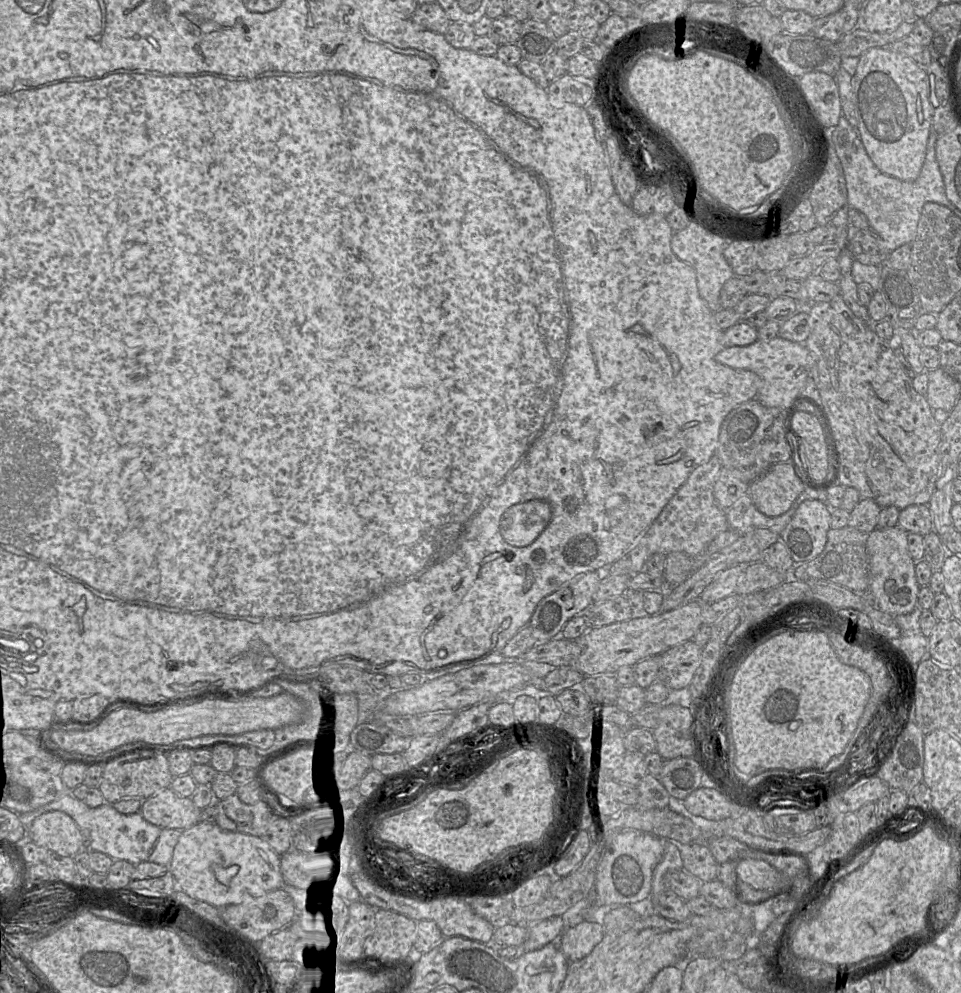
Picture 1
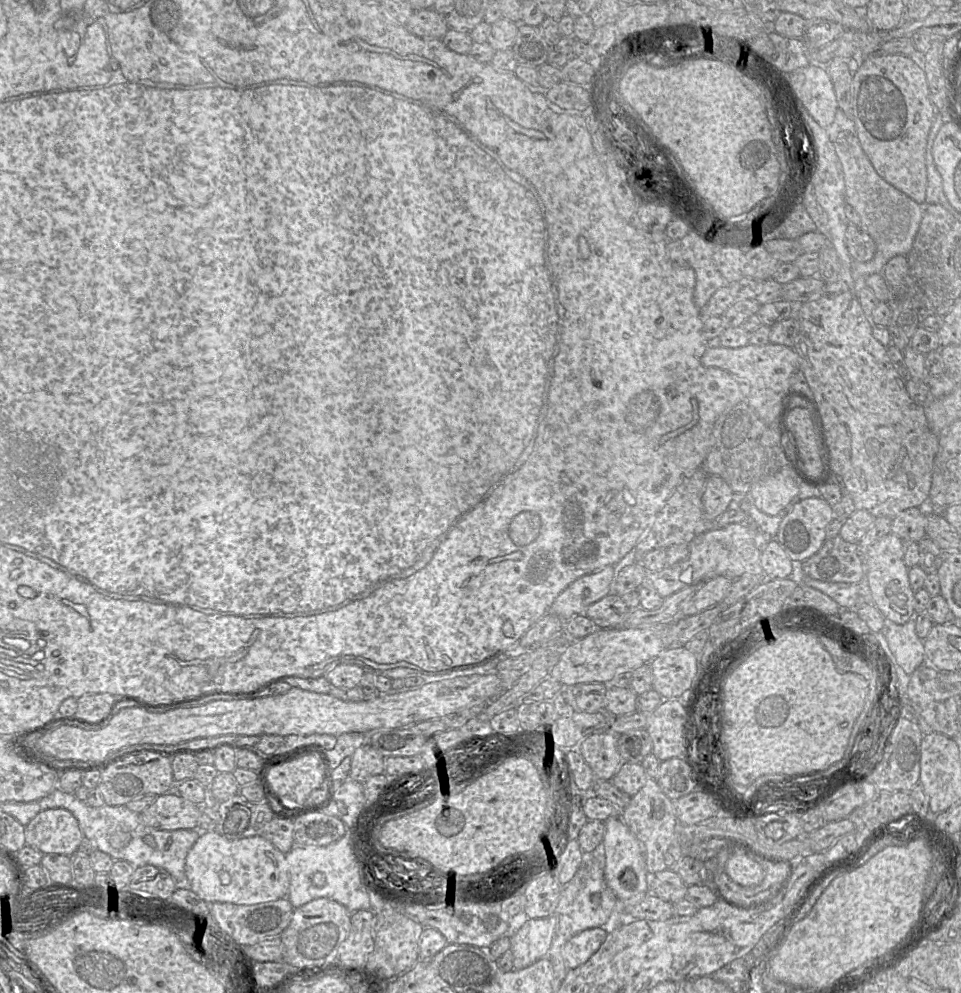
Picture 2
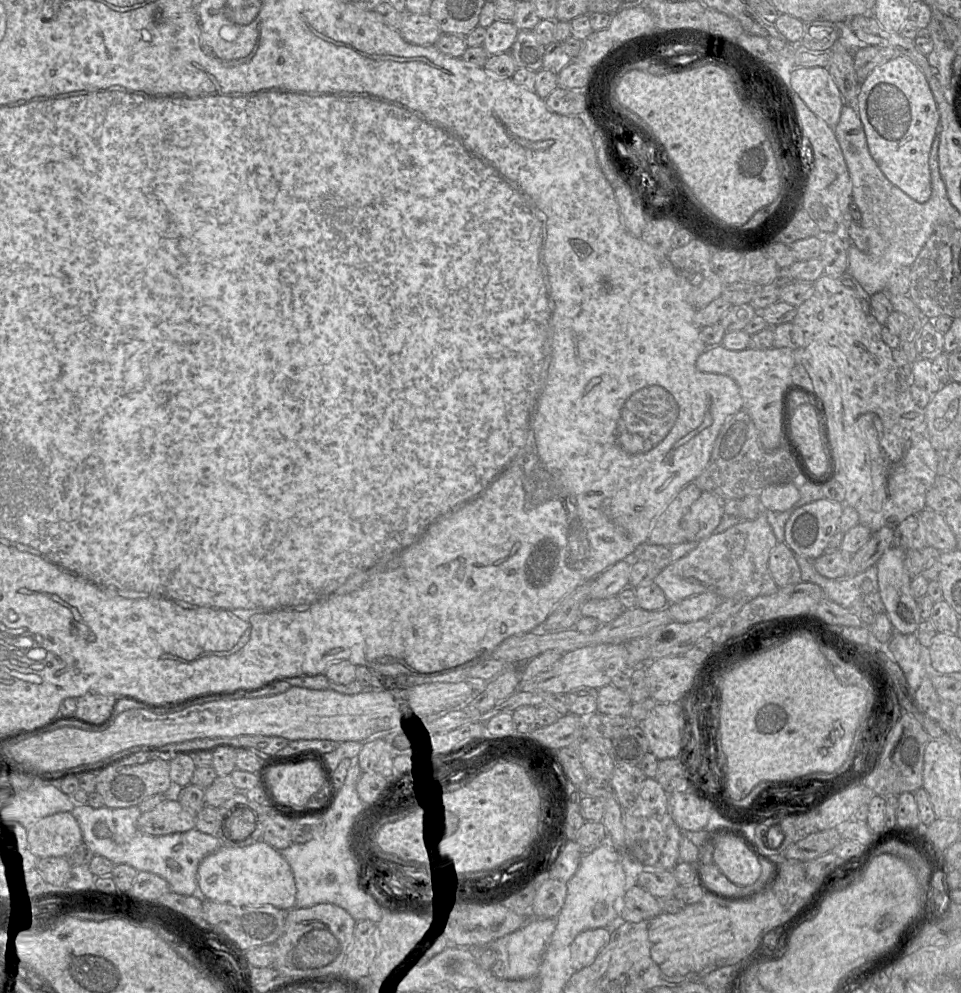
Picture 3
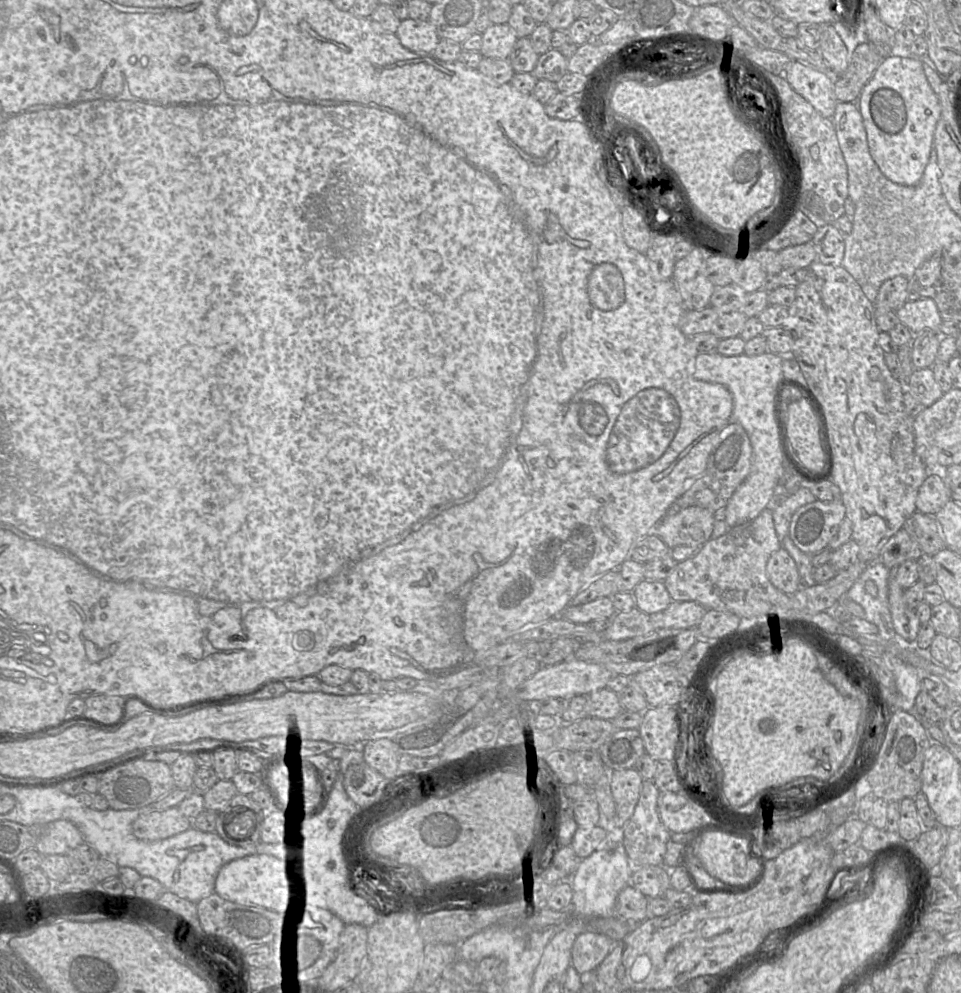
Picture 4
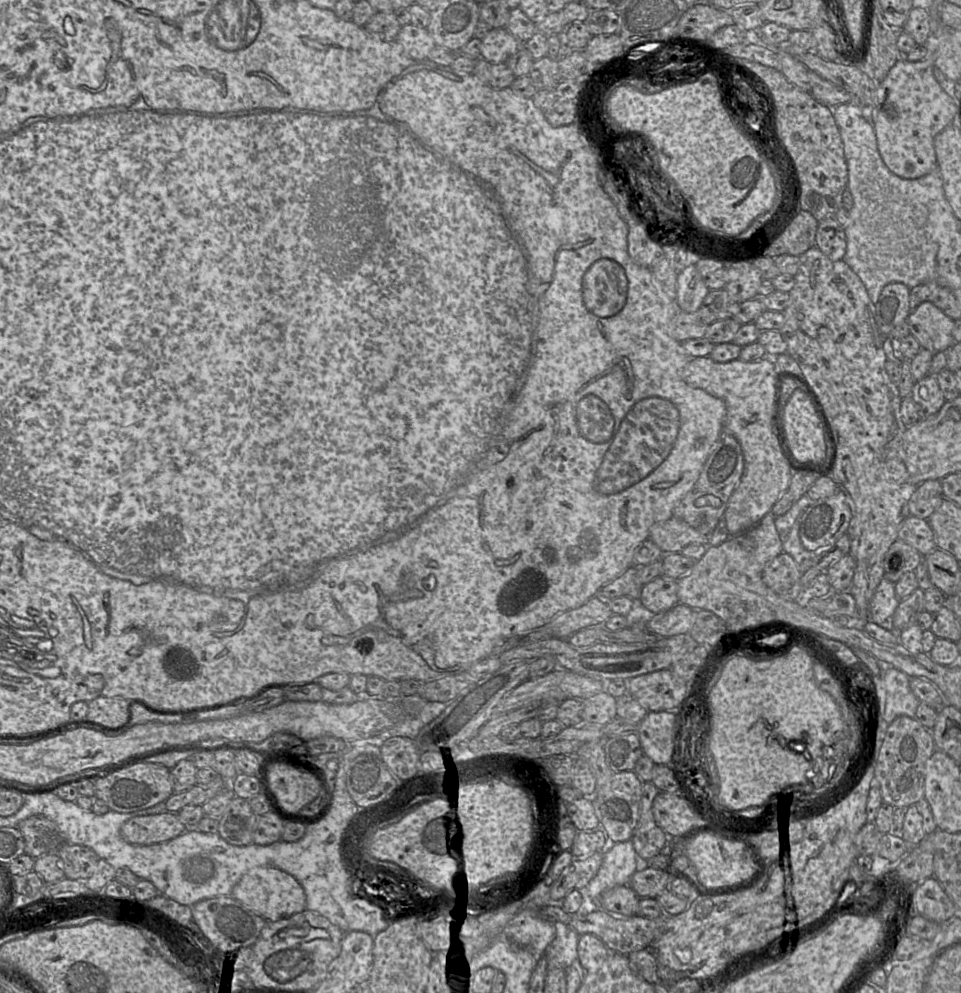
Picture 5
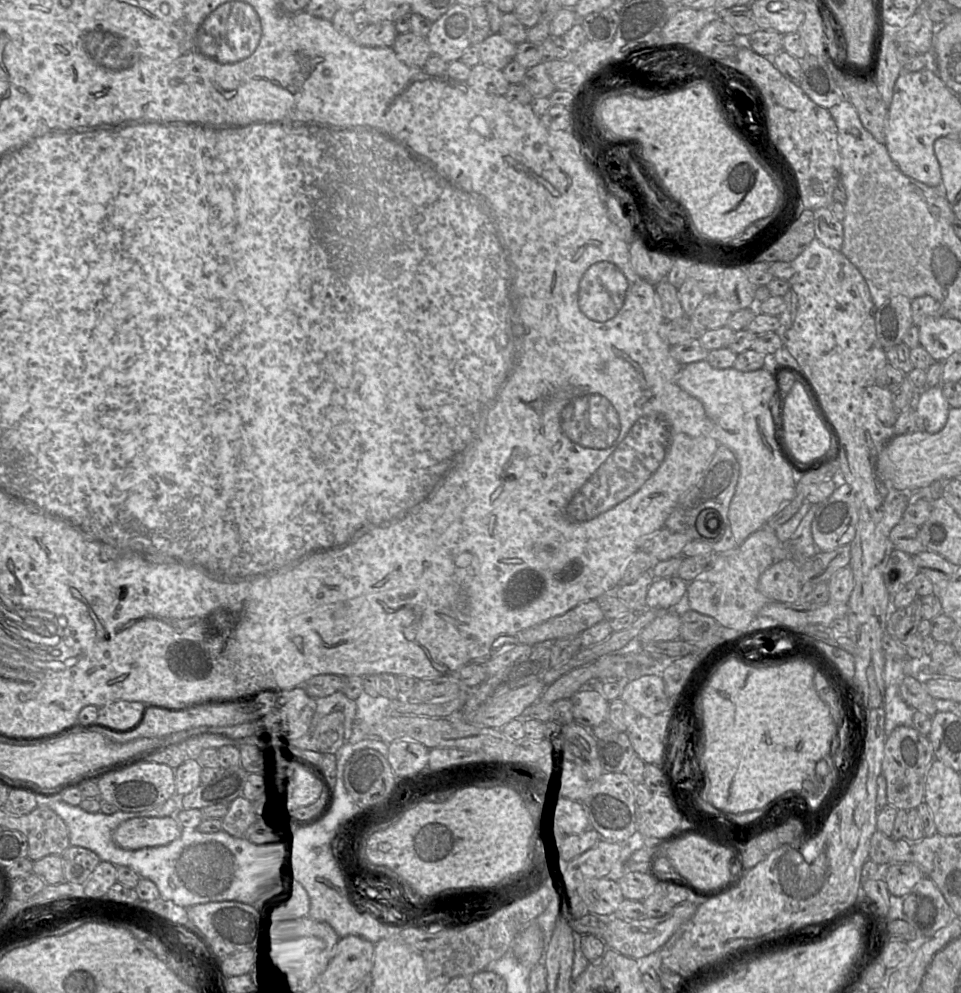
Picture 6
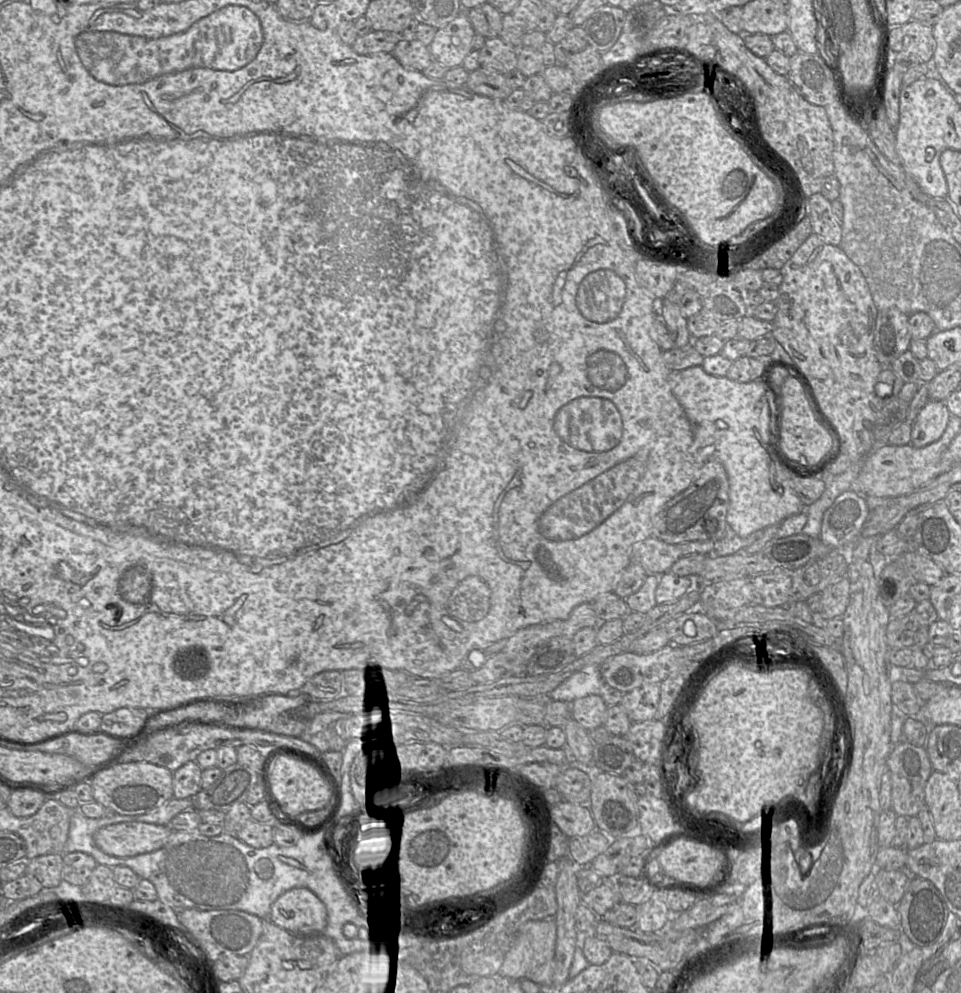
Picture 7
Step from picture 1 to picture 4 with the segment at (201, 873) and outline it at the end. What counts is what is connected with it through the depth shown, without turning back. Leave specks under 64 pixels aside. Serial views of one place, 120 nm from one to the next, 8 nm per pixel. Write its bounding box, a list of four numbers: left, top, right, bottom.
[214,854,297,912]

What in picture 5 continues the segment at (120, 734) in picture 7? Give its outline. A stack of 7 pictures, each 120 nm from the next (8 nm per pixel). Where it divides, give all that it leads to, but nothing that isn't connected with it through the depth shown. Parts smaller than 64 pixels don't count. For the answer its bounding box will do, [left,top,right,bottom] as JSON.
[86,697,134,730]

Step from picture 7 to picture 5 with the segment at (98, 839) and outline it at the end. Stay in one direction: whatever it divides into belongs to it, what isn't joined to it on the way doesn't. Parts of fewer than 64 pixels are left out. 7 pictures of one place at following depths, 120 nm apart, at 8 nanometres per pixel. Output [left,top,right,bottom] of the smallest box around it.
[121,813,186,845]

